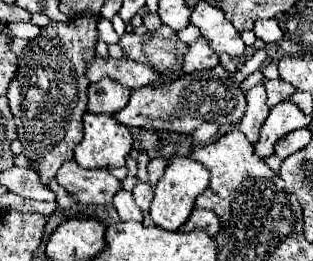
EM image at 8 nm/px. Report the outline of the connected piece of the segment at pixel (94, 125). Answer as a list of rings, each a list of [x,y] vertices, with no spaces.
[[[85,112],[83,140],[75,148],[75,162],[81,168],[125,166],[133,138],[127,126],[107,114]]]

